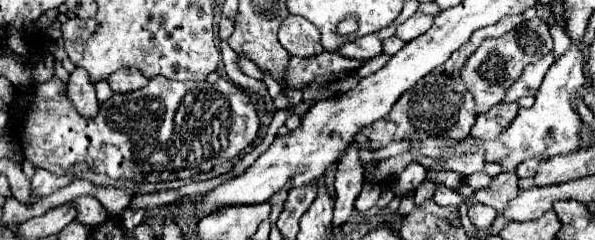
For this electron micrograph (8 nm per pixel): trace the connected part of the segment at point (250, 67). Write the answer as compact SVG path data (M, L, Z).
M240 55L239 65L245 75L252 77L252 79L258 79L258 81L264 81L264 75L262 74L260 69L258 69L258 67L249 59L246 59L245 57Z

